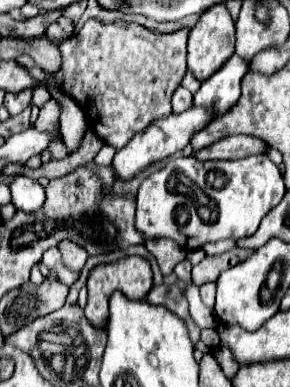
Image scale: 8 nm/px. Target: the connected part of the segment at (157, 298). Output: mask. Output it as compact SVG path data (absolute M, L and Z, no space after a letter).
M176 283L174 285L154 285L150 289L150 293L146 295L146 301L148 303L156 303L156 305L164 305L172 313L176 313L186 323L192 343L196 343L200 339L200 329L192 321L192 317L188 313L188 301L186 301L186 297L182 295L182 289Z

